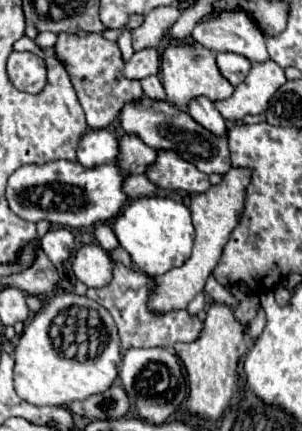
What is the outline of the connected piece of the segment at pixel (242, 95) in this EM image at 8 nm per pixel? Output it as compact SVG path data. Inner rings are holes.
M274 61L254 63L248 77L234 89L232 97L216 101L216 109L228 121L240 121L246 115L260 115L266 111L274 91L286 83L284 69Z

